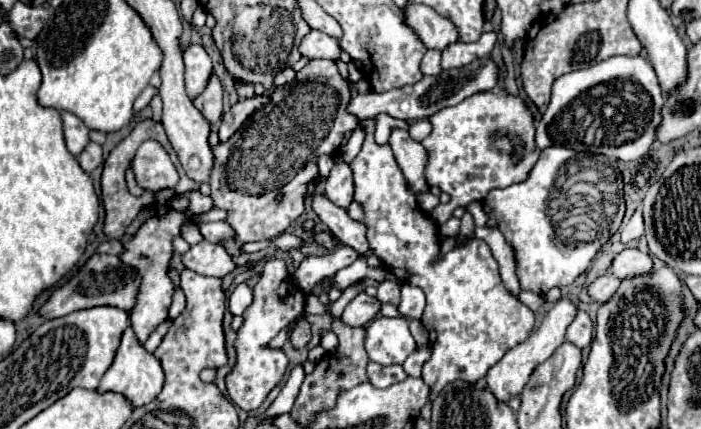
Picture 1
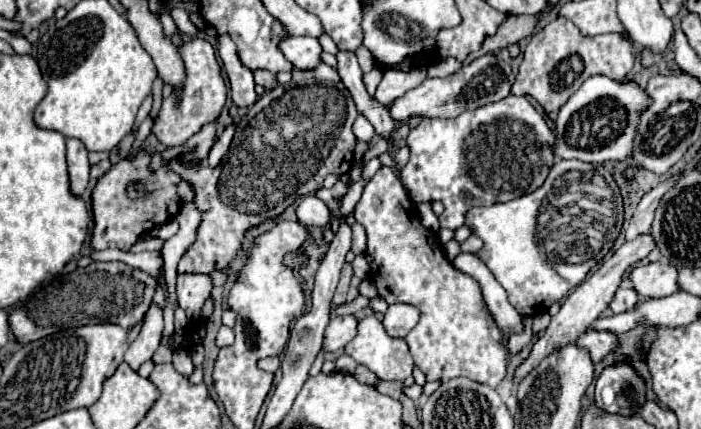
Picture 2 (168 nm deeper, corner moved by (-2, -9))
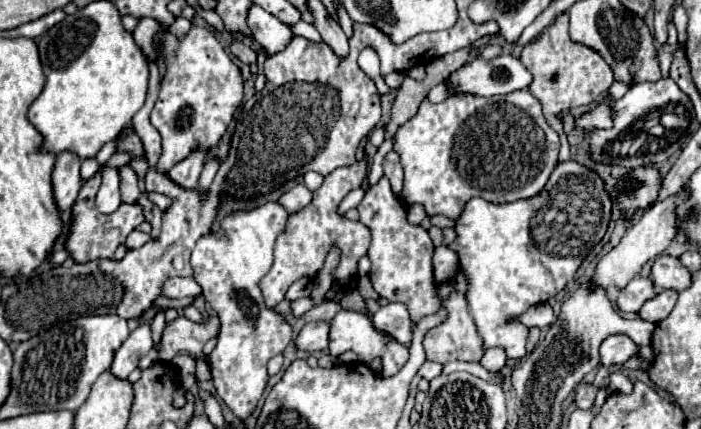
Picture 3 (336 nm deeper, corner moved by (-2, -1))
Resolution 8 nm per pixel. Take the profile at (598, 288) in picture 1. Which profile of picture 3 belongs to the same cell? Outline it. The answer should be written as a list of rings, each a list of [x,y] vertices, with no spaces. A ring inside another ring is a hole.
[[[637,277],[637,279],[631,279],[621,291],[619,291],[619,297],[617,297],[617,307],[621,311],[627,311],[627,313],[637,313],[641,309],[641,305],[651,299],[655,295],[655,287],[651,283],[651,279],[645,279],[645,277]]]

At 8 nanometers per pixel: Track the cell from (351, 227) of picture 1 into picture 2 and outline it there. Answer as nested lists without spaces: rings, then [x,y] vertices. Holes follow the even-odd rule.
[[[305,195],[297,205],[297,219],[307,227],[327,227],[331,213],[321,199],[317,199],[315,195]]]

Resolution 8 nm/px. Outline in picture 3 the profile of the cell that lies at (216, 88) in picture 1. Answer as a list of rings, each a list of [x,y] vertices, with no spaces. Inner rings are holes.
[[[193,151],[193,155],[185,157],[181,163],[177,163],[169,171],[169,177],[185,189],[197,187],[197,181],[199,181],[199,175],[201,175],[201,169],[203,169],[207,155],[209,155],[207,151]]]

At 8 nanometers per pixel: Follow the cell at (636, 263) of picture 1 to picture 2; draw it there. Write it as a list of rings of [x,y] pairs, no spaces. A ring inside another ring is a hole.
[[[671,263],[637,265],[629,277],[641,297],[667,297],[679,289],[677,267]]]

